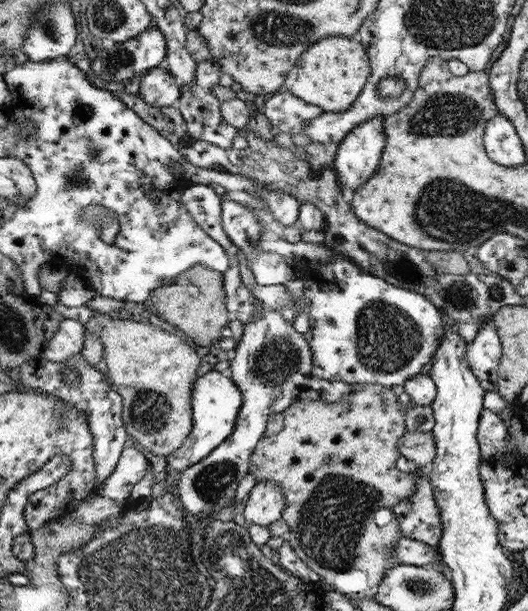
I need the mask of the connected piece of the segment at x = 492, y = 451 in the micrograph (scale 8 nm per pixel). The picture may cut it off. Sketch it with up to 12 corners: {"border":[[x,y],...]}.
{"border":[[484,409],[478,440],[483,460],[501,458],[508,427],[499,413]]}

